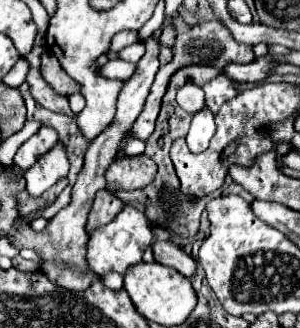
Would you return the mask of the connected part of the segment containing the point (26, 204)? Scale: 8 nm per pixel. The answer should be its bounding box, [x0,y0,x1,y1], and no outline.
[16,177,68,215]

